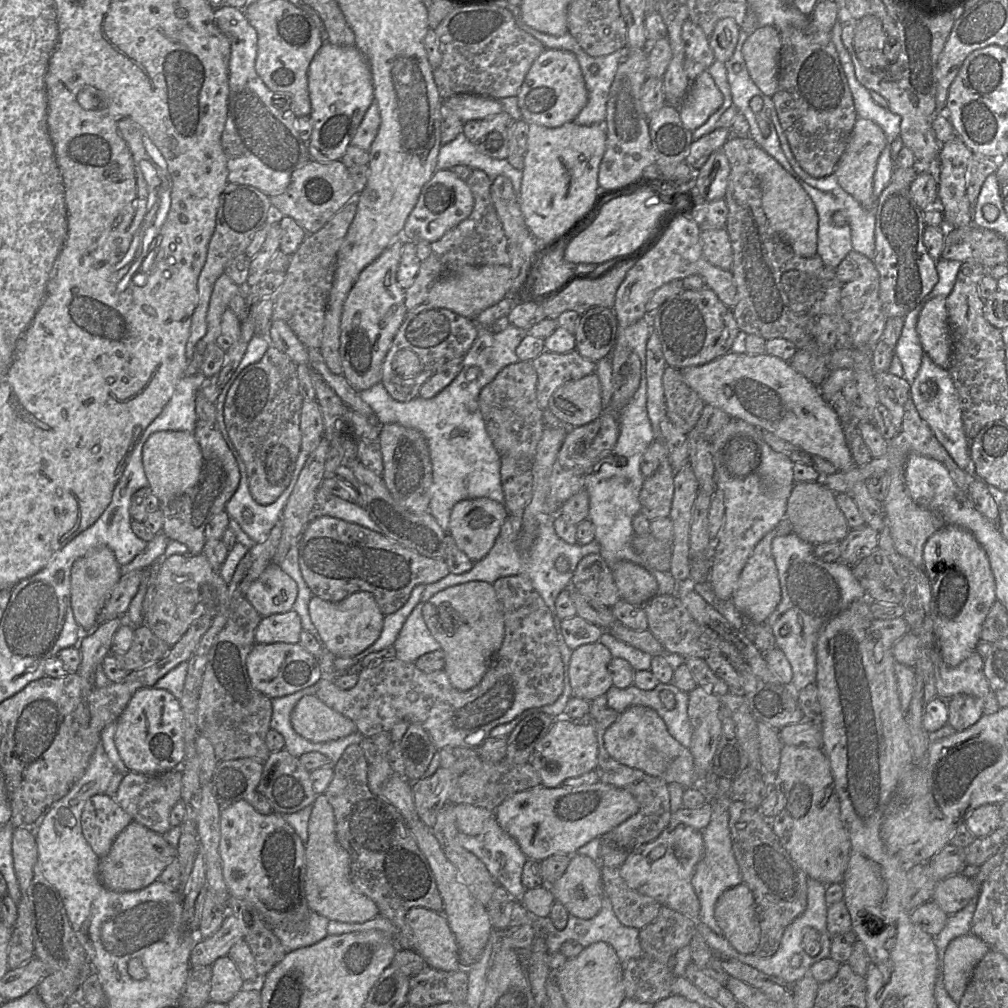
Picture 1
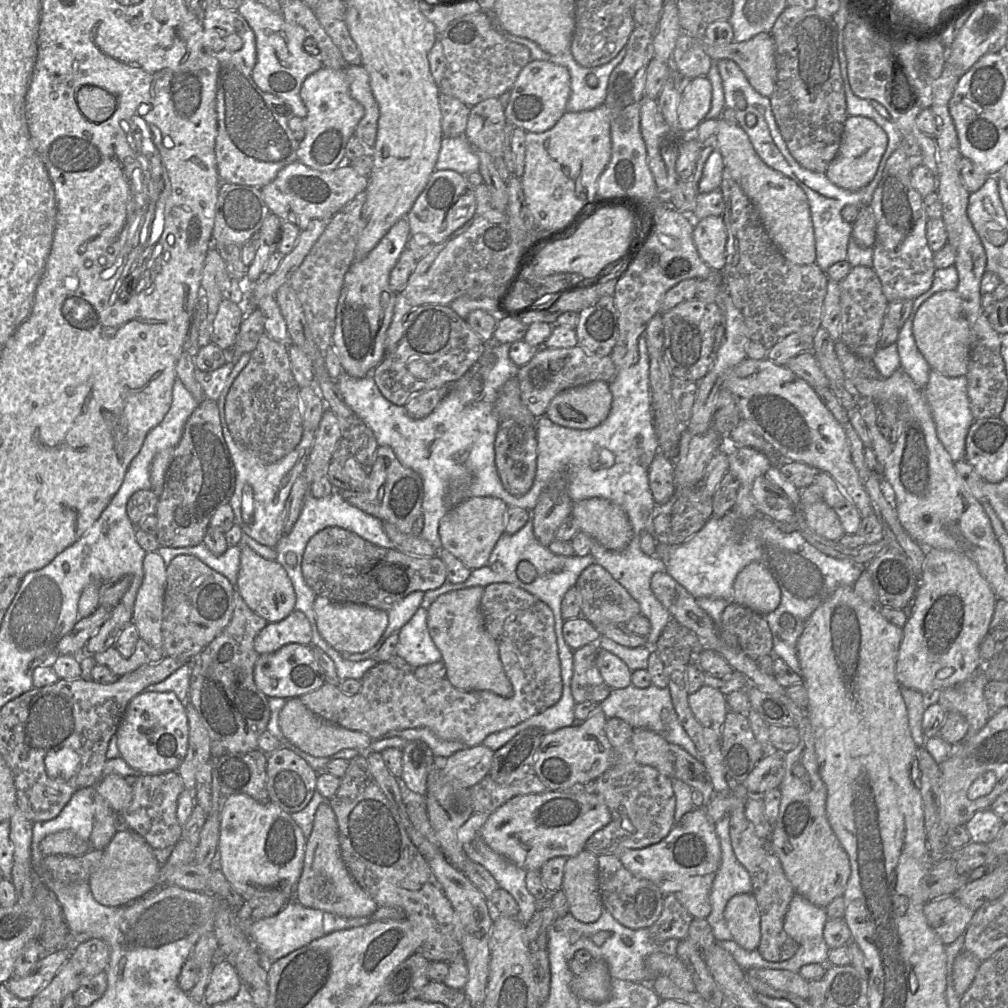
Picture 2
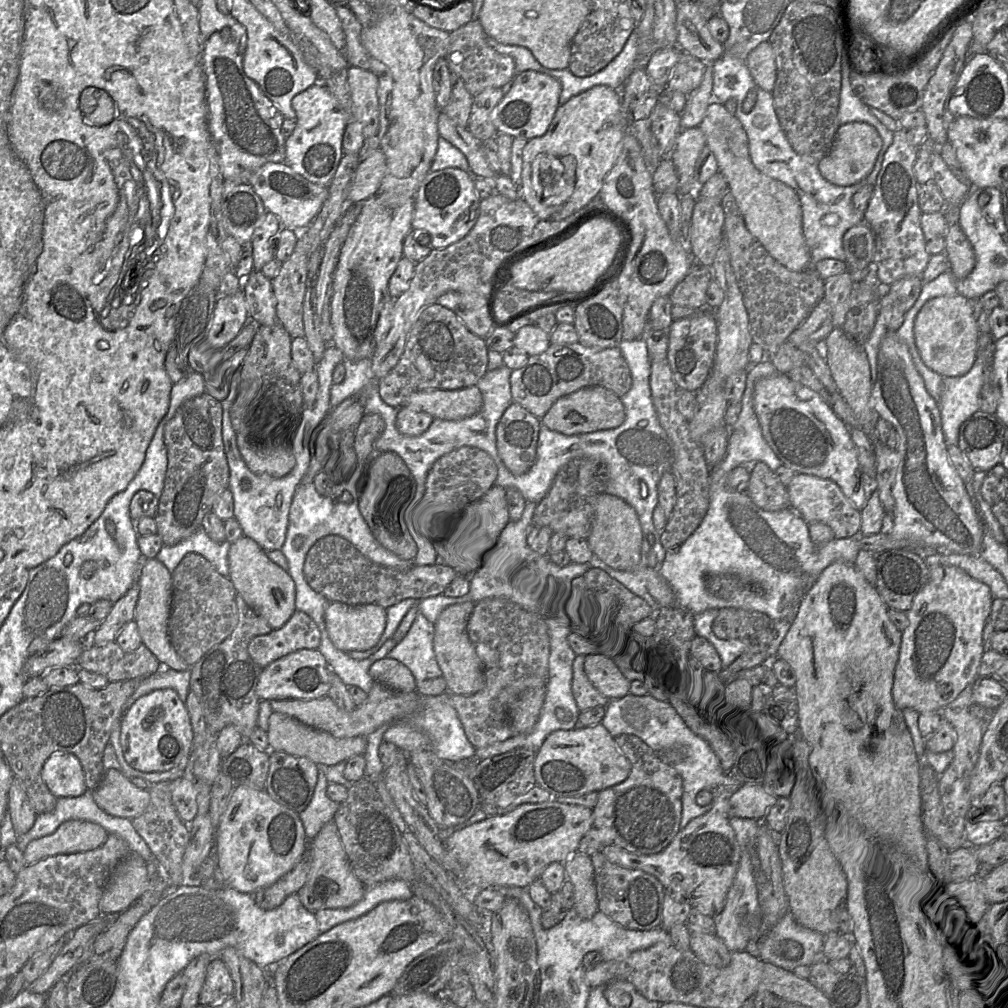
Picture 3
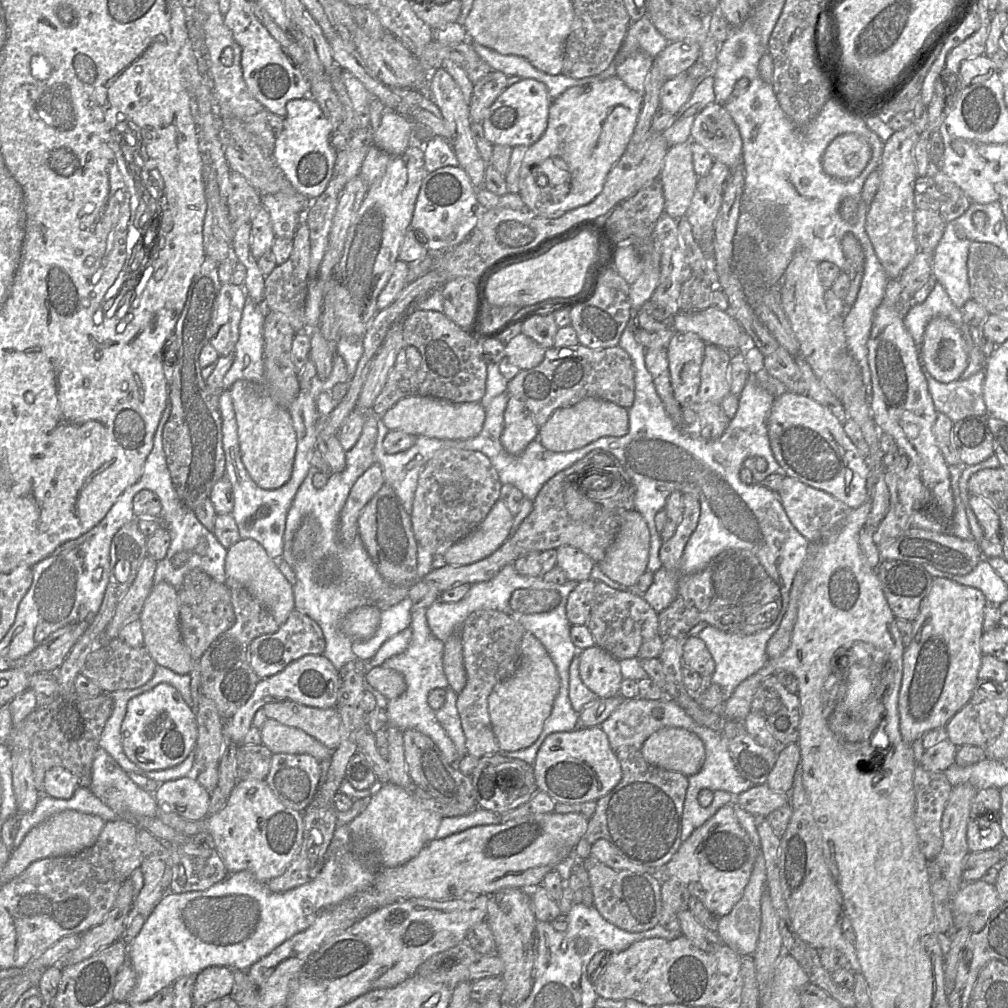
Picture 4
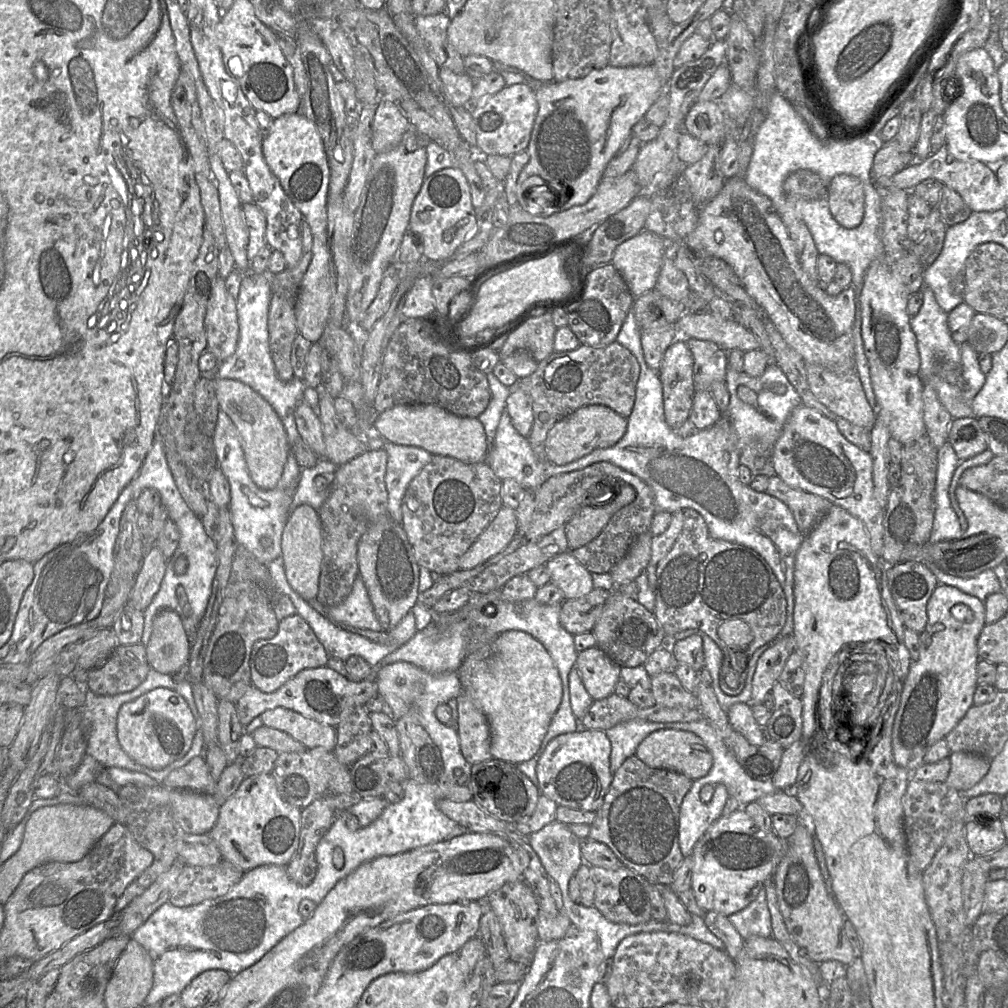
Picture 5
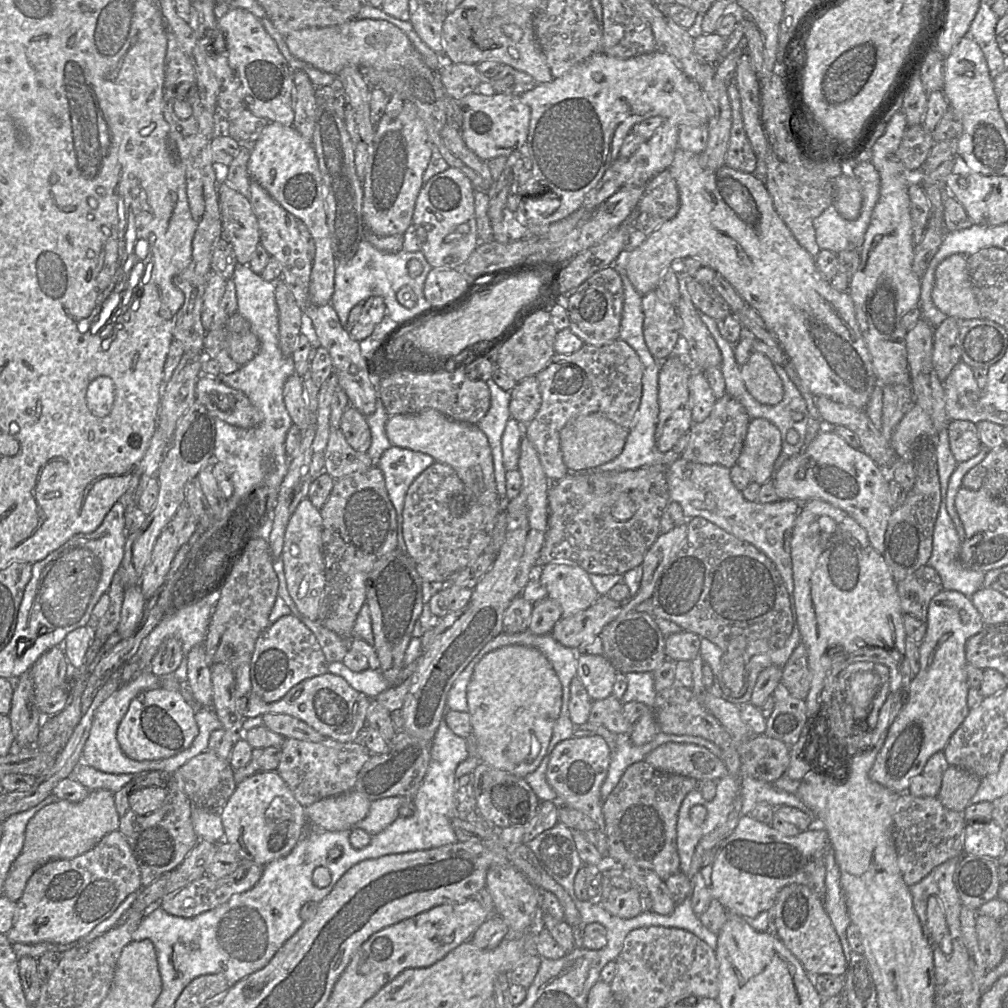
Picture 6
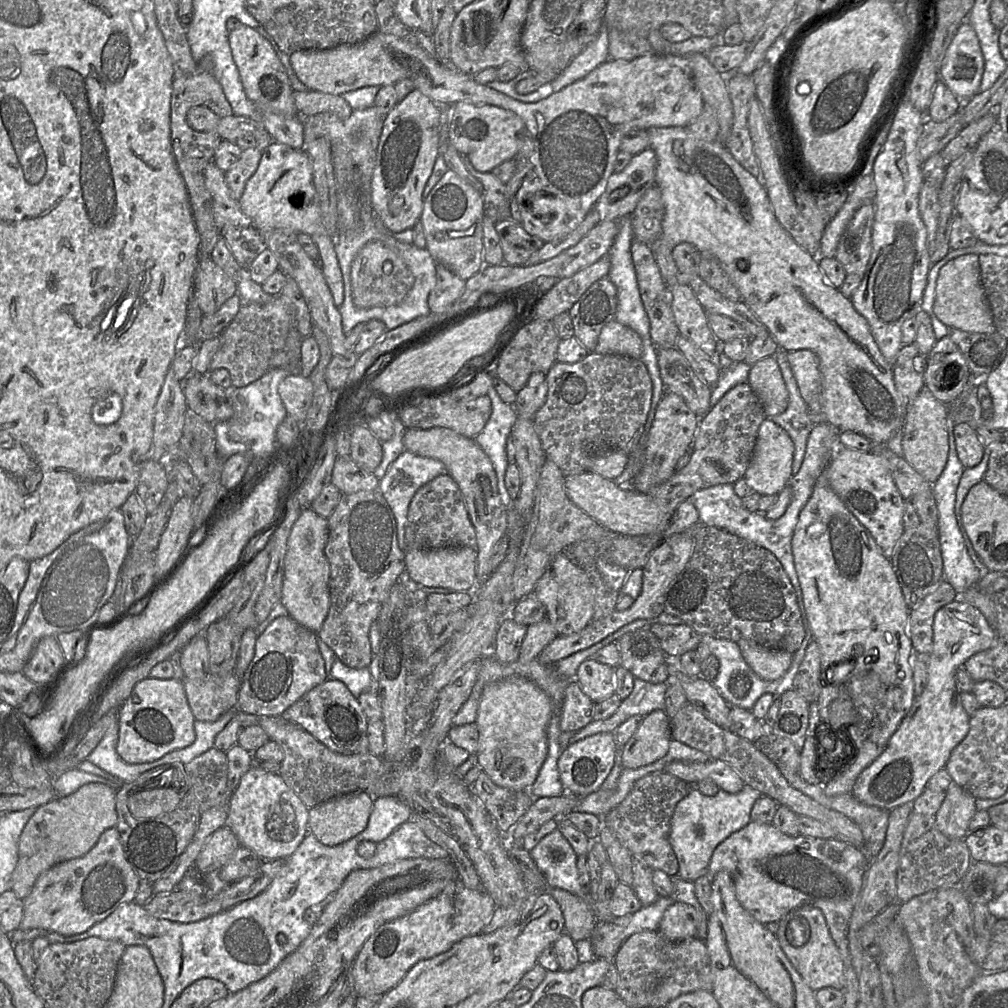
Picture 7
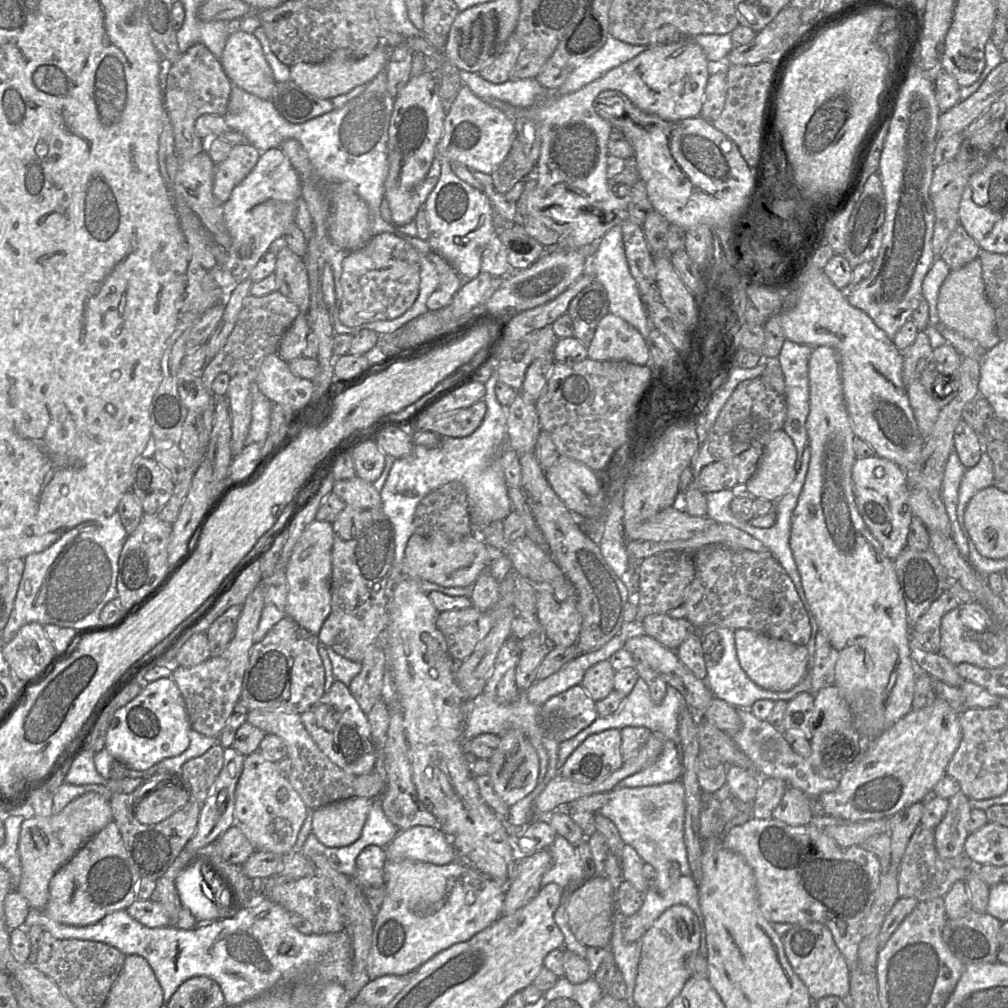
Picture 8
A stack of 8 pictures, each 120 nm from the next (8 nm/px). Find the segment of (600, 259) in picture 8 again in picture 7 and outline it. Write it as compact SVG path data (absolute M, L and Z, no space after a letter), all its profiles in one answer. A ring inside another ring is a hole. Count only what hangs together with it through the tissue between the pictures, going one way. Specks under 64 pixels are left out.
M621 217L620 219L616 220L618 221L618 234L608 252L610 259L610 269L607 277L612 281L617 290L617 307L615 319L619 323L634 330L642 340L643 349L640 360L646 365L653 386L651 407L644 426L644 432L648 433L652 426L657 406L665 393L665 386L660 376L657 361L657 348L654 345L650 335L650 323L641 300L634 264L632 261L631 243L633 241L634 234L632 230L631 217Z

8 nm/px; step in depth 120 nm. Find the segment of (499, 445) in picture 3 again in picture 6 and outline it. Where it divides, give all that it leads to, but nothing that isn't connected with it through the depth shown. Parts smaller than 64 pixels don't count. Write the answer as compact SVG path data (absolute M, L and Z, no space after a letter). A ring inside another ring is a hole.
M536 376L517 382L511 391L510 414L522 426L527 425L541 406L541 392Z

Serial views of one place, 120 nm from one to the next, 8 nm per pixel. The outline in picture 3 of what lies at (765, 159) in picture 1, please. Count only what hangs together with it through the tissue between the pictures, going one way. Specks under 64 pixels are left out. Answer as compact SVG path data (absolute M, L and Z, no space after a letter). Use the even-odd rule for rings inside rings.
M711 102L699 128L705 134L706 146L715 155L718 170L724 176L749 232L788 270L802 271L812 266L803 234L799 196L793 188L768 177L754 166L749 154L748 136L740 121L723 104Z

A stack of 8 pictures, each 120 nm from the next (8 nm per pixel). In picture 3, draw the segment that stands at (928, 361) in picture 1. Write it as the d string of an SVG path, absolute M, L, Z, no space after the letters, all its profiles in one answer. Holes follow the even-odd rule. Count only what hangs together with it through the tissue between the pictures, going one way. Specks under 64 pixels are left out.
M976 357L973 367L965 375L943 377L938 405L947 446L958 445L961 424L980 411L980 391L987 369L985 362Z

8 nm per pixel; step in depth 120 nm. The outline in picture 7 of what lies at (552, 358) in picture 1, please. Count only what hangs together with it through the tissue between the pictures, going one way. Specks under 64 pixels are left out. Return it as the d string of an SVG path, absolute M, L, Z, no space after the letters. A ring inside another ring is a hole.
M590 352L586 358L574 364L556 361L546 374L546 377L548 393L545 403L537 411L533 418L534 428L542 443L542 448L546 454L546 459L554 462L560 468L565 477L590 471L590 459L606 450L620 450L630 455L638 449L638 444L643 436L644 426L650 411L653 394L650 374L646 365L640 359L634 359L623 355L598 354L595 352Z

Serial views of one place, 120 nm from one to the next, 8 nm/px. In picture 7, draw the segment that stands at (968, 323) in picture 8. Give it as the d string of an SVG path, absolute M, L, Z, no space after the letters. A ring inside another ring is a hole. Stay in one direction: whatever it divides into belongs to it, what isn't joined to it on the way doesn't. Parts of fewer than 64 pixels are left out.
M979 255L958 256L940 269L933 310L936 317L949 328L971 333L993 333L996 331L992 311L981 282Z

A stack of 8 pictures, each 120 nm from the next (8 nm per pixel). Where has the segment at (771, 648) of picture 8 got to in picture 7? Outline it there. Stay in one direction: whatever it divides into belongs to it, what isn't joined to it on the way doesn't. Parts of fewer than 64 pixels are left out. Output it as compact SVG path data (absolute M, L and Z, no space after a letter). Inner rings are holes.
M748 639L737 642L743 658L751 669L763 680L774 681L789 669L793 653L762 647Z

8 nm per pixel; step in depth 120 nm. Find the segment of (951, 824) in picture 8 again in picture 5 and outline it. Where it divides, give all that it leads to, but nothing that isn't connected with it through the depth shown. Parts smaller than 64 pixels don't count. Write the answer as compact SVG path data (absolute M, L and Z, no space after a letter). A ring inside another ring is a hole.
M956 751L951 752L949 757L951 767L945 782L959 792L976 785L990 768L991 760L979 754Z

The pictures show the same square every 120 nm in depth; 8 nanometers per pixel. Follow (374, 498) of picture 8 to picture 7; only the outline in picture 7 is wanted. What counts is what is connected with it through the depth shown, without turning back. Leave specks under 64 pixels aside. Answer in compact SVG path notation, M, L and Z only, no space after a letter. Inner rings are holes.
M337 456L331 483L344 495L362 490L375 490L380 480L374 473L359 468L350 457Z

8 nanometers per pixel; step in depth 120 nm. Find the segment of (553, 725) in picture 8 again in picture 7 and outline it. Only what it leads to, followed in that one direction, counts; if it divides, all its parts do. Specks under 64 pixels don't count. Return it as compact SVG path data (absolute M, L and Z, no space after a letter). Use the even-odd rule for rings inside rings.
M576 680L569 681L560 718L561 731L576 732L587 726L593 720L594 706L580 684Z

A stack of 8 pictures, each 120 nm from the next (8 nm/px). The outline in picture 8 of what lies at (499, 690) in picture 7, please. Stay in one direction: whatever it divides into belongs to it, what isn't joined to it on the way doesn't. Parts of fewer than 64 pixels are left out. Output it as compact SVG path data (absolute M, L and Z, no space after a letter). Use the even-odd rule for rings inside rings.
M510 730L500 737L494 754L488 759L489 776L497 795L509 807L526 797L536 786L539 773L539 758L535 748L519 730Z

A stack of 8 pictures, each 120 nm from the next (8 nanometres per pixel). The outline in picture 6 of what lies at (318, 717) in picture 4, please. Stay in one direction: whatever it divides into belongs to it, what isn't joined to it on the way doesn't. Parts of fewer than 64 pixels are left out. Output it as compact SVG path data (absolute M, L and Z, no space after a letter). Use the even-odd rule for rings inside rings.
M265 713L262 721L265 727L284 738L310 742L320 742L325 739L323 735L302 720L287 714Z

